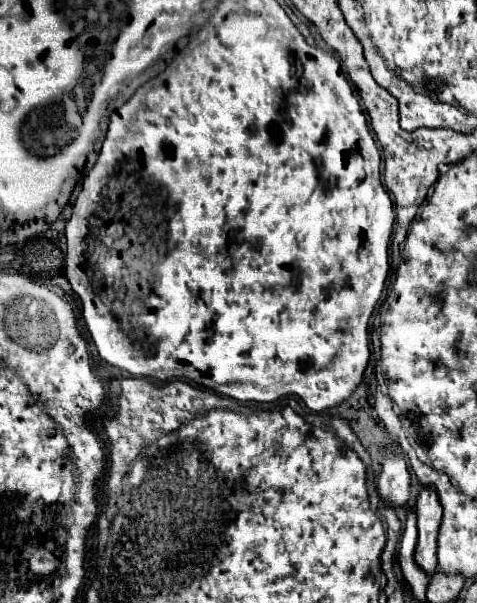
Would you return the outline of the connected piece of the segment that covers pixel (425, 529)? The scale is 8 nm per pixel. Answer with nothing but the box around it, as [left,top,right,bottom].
[414,486,442,574]

